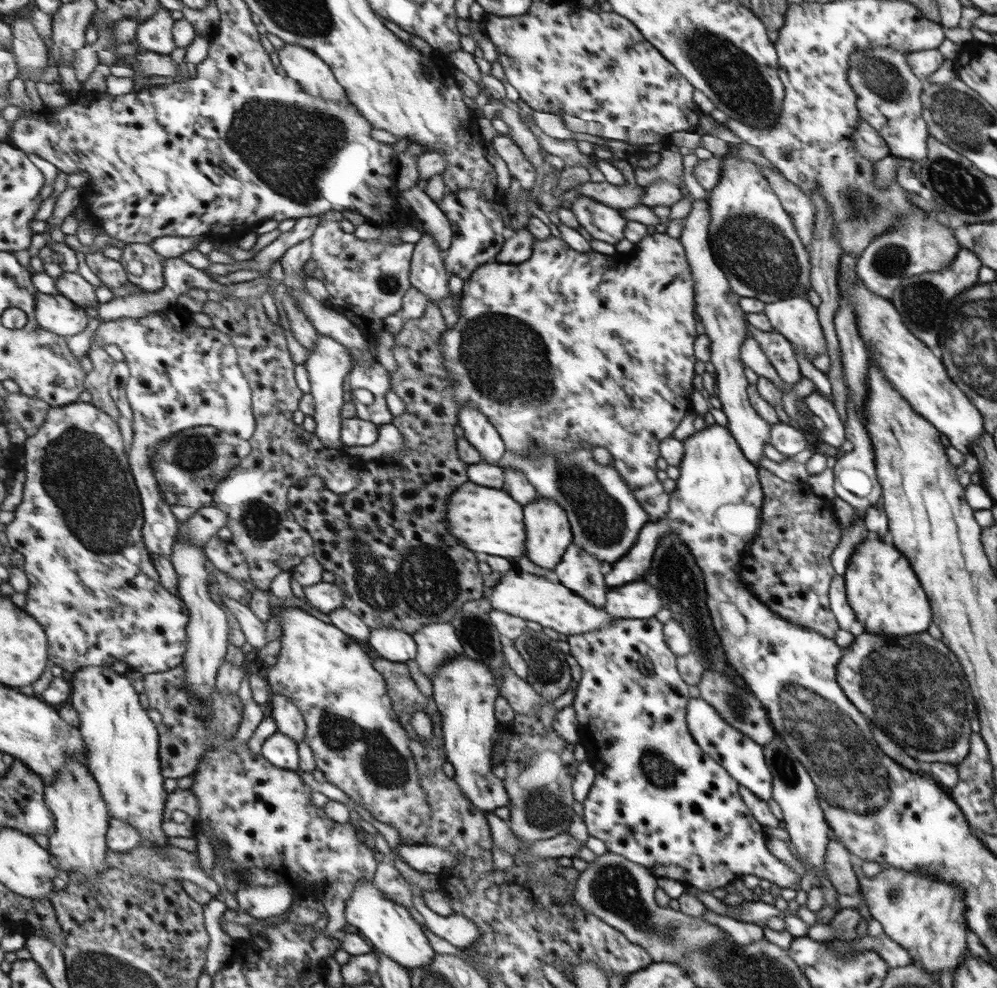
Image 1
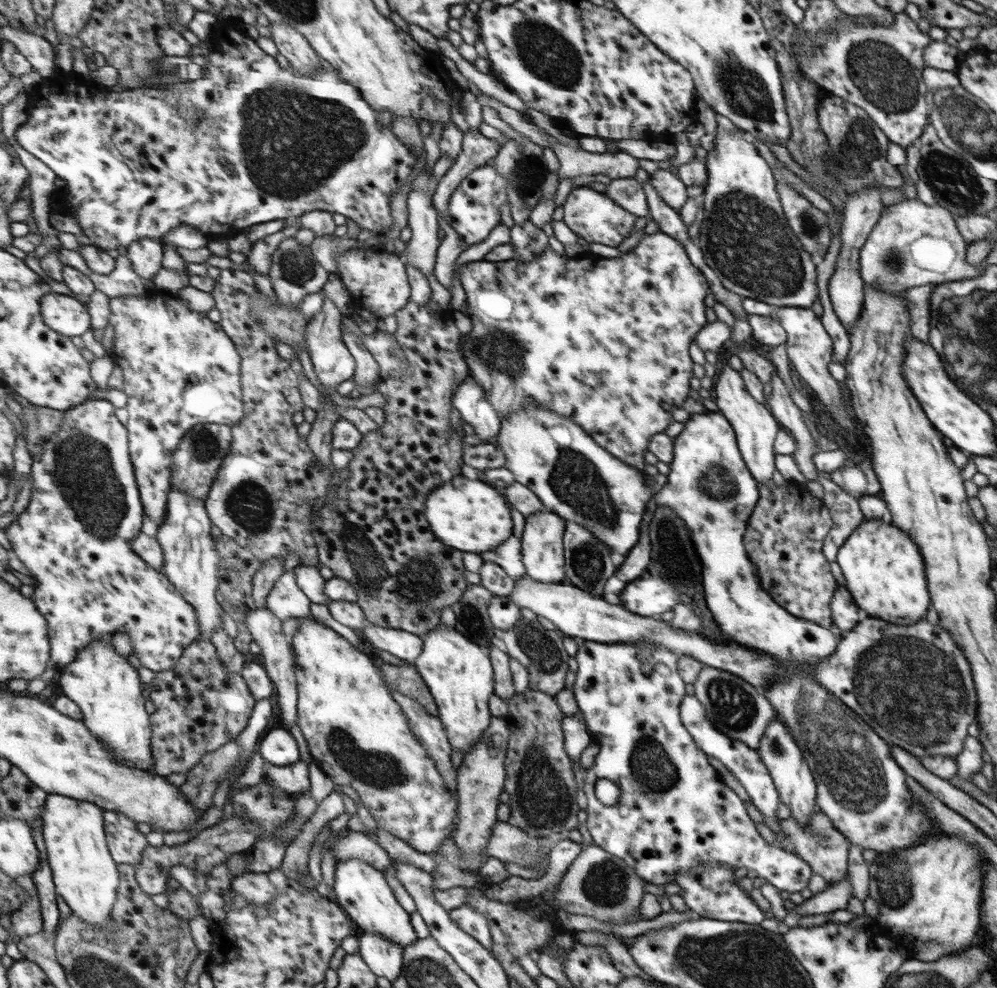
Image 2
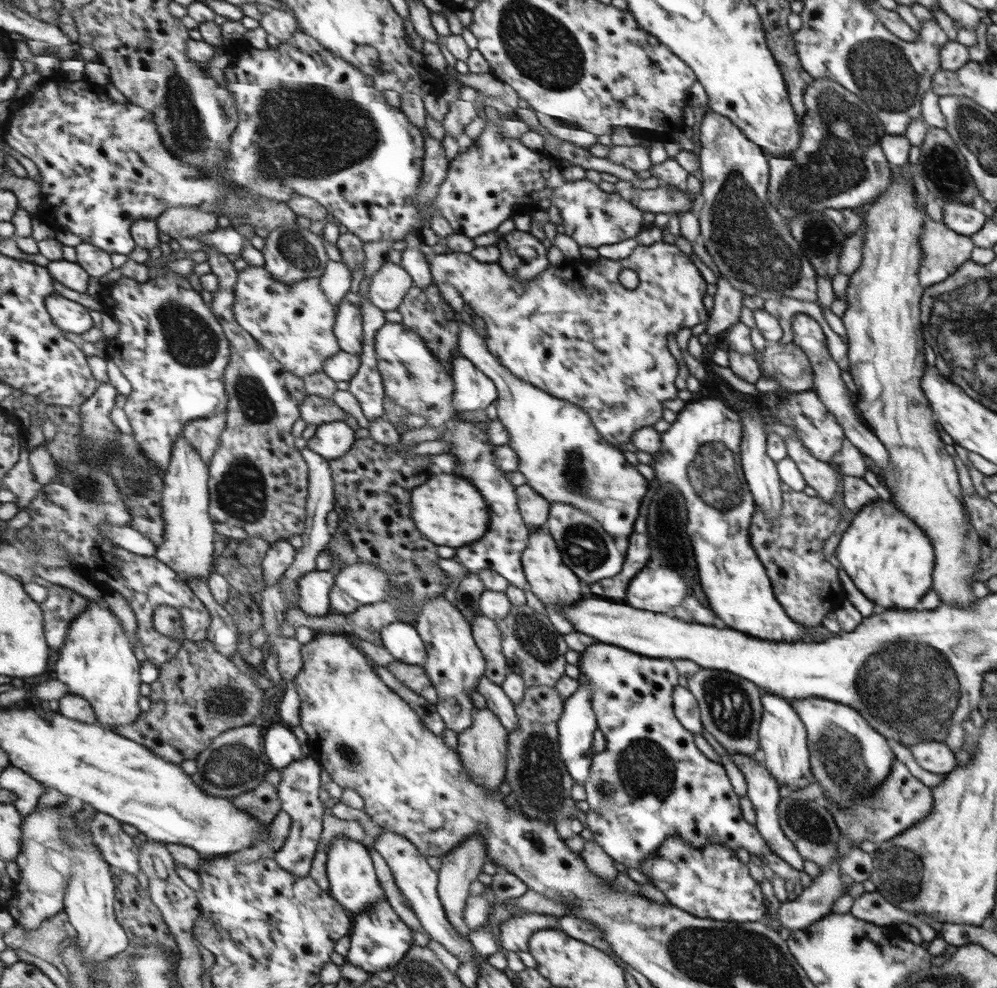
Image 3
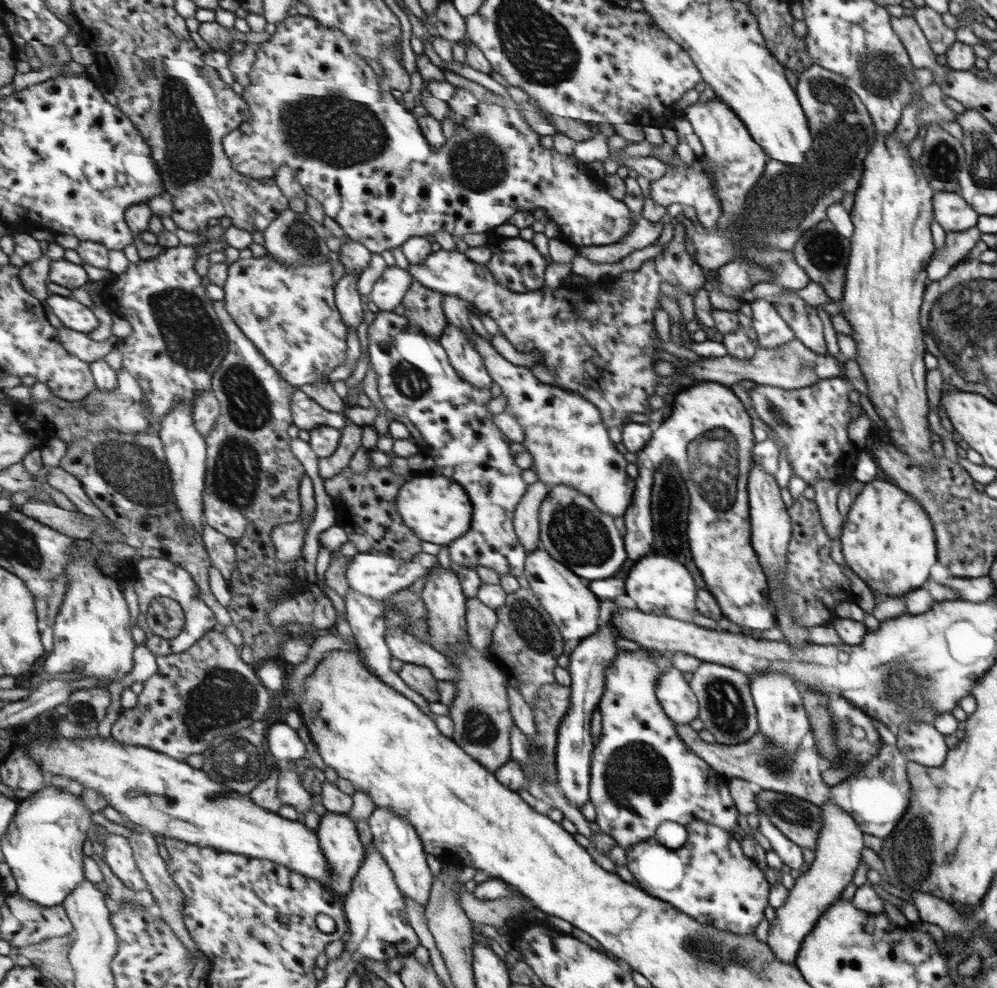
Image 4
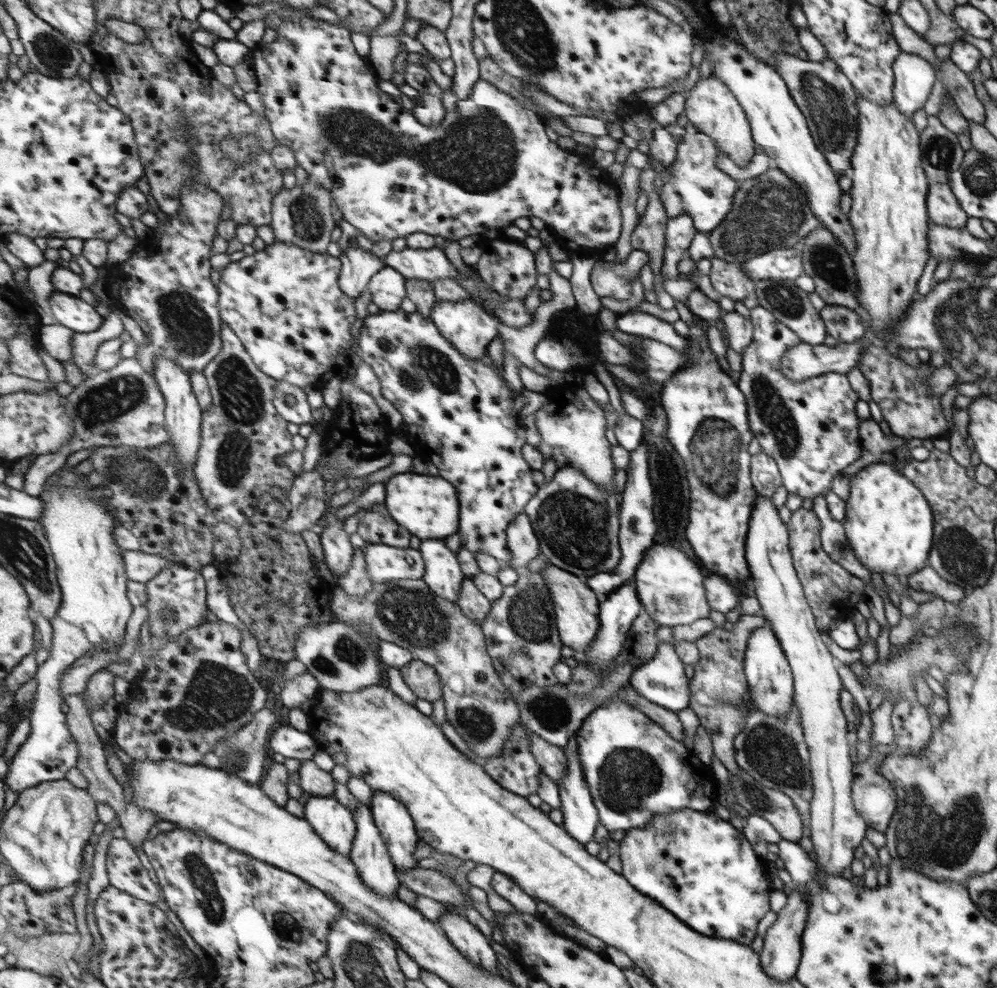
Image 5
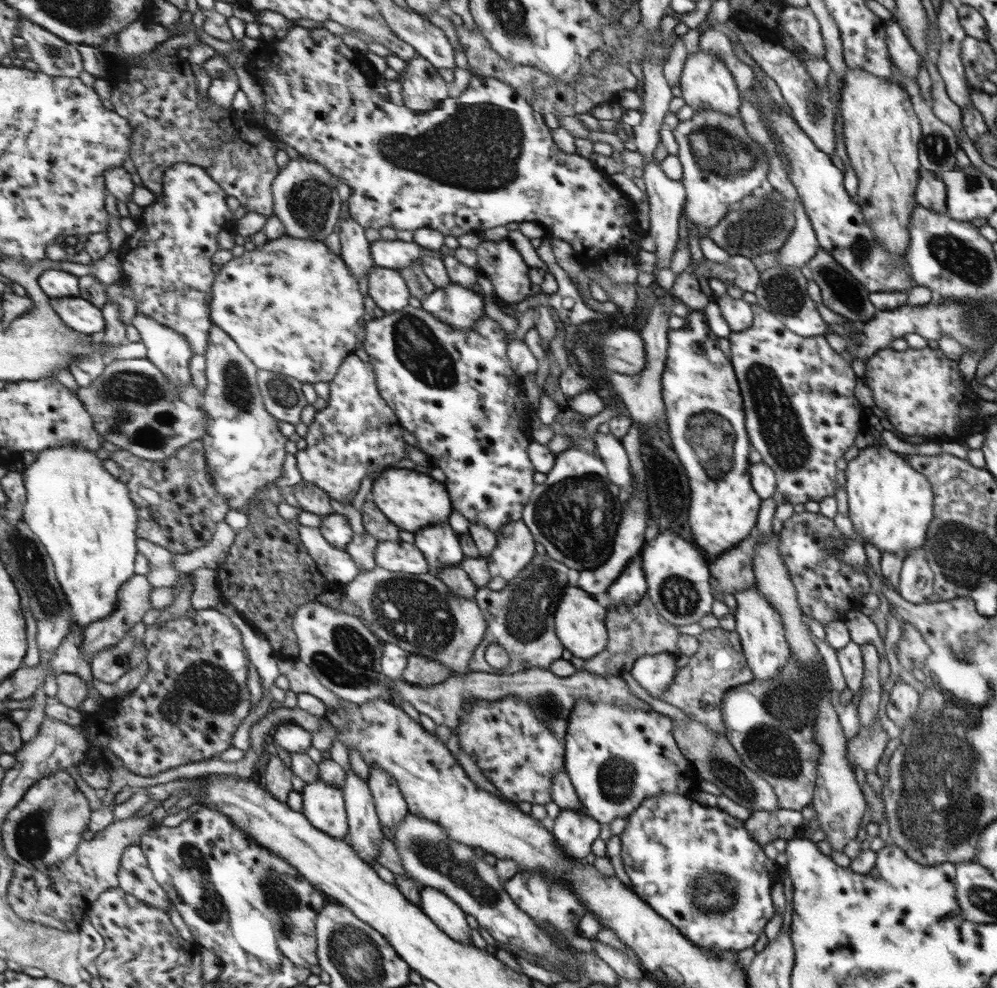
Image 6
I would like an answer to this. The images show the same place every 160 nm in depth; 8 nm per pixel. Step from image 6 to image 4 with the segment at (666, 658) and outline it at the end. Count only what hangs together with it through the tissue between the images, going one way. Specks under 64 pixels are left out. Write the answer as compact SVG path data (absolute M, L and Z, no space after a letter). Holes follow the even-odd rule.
M673 666L664 670L659 675L655 692L663 712L676 724L688 725L698 716L698 703L681 673Z

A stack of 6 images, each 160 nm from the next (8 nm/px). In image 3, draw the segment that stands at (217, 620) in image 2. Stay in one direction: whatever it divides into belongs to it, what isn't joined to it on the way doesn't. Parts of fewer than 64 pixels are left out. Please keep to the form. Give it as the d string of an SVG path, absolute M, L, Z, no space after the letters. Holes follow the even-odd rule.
M185 436L179 437L175 443L174 453L171 456L171 465L164 476L165 492L163 492L163 518L166 520L166 539L159 545L156 558L164 564L171 566L179 577L189 583L191 579L203 579L209 581L213 558L215 558L215 532L214 521L210 515L210 491L207 488L209 480L209 465L203 461L203 456L199 450L195 449Z

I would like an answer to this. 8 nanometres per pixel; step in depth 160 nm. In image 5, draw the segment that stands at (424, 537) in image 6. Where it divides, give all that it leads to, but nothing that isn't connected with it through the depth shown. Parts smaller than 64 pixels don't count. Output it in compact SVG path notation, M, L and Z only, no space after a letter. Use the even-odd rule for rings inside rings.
M425 539L420 551L426 563L423 579L431 592L458 603L466 574L463 573L457 552L451 552L443 539Z

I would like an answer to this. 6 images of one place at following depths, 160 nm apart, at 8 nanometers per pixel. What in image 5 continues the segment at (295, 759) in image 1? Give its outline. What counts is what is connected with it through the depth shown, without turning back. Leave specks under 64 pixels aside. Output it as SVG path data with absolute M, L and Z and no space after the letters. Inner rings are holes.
M289 724L276 726L272 731L269 747L283 757L297 758L300 761L311 760L320 749L310 732L299 731Z

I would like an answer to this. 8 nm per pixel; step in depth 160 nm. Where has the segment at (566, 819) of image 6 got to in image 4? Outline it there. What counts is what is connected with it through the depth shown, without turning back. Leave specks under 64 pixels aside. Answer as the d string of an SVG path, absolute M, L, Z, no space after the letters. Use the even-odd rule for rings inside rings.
M605 626L595 634L579 640L568 655L567 672L570 676L570 693L565 715L556 730L554 748L554 766L556 767L557 787L563 790L569 803L578 809L589 800L590 768L589 756L592 755L591 736L589 736L589 720L595 710L595 704L601 702L605 688L605 672L623 650L613 643L617 636L613 626Z

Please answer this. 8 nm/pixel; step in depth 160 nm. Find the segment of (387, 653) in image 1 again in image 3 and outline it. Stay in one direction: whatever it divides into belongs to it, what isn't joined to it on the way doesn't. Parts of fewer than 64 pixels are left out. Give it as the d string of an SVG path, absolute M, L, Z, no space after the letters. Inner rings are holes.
M399 620L384 626L380 632L383 647L395 660L412 665L425 664L428 651L426 644L411 622Z

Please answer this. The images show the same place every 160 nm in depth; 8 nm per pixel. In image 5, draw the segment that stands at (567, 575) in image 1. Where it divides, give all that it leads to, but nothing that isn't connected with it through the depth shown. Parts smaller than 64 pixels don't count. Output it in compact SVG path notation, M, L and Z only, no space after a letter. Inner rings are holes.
M565 465L555 471L549 483L540 486L534 500L526 504L525 514L539 542L540 554L548 564L575 576L590 577L613 570L621 558L617 546L620 502L620 494L605 493L581 471ZM577 548L583 552L577 552Z

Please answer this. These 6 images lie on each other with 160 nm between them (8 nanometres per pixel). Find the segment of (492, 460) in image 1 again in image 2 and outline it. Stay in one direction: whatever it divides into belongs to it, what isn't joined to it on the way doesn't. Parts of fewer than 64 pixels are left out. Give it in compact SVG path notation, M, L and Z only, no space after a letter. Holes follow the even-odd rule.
M469 376L468 380L465 380L454 394L454 407L460 413L462 422L470 425L482 442L491 443L491 441L498 439L502 432L502 420L499 419L498 412L495 412L495 407L489 396L486 396L485 388L473 376Z

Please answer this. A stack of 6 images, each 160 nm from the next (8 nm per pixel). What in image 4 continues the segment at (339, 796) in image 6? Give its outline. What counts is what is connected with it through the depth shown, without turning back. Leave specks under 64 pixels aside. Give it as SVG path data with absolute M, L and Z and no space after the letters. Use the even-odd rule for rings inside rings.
M326 811L321 817L317 833L326 859L329 860L330 872L333 872L334 891L345 899L352 891L355 877L366 859L366 848L361 842L356 822L347 813Z

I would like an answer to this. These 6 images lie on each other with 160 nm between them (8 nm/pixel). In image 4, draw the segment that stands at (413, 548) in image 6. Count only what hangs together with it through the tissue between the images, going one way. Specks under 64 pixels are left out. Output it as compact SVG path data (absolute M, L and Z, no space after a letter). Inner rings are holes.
M369 552L367 554L357 553L347 570L347 580L350 588L358 590L361 594L365 594L375 600L385 601L393 594L403 589L409 588L421 576L425 576L429 570L433 569L435 565L439 565L437 556L422 552L413 557L413 561L405 561L405 559L394 556L393 553Z

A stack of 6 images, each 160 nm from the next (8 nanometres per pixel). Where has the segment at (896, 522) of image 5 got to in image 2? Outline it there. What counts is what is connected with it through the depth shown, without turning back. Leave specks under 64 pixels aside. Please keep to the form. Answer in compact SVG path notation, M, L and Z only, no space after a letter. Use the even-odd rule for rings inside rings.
M887 518L864 519L839 547L834 561L841 569L845 588L861 611L862 616L890 621L891 624L913 624L924 618L929 606L929 588L925 573L926 562L919 545L909 532L890 524Z

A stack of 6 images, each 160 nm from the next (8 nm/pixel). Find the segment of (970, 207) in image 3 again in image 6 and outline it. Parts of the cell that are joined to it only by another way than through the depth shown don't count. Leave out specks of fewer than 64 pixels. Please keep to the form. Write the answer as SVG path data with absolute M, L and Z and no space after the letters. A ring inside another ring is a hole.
M923 171L922 178L918 179L914 200L919 206L946 214L946 187L937 175L930 171Z

